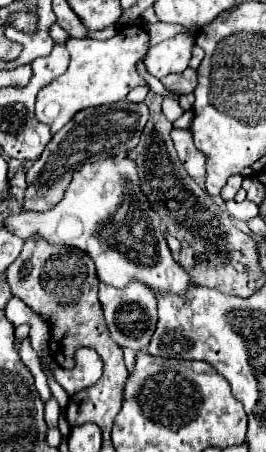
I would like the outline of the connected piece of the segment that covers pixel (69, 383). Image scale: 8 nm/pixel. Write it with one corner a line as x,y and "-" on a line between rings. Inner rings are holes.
78,350
74,354
74,368
56,368
52,374
56,382
72,396
84,388
94,386
102,376
102,358
94,350

